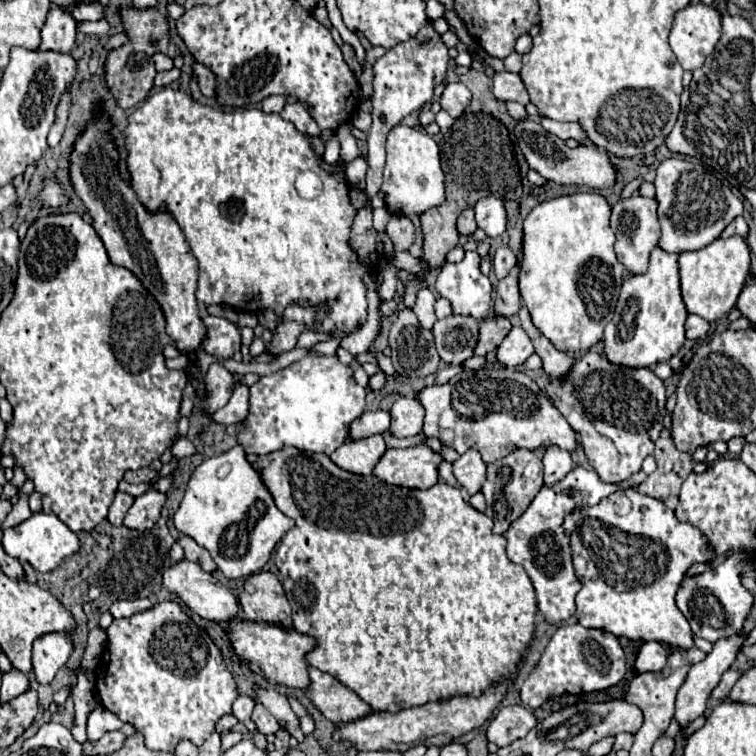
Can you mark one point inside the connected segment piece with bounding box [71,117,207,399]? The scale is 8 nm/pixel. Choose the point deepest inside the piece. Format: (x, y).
(151, 245)

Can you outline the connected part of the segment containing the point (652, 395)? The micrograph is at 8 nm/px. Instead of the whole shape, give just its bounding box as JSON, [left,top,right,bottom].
[547,353,667,483]

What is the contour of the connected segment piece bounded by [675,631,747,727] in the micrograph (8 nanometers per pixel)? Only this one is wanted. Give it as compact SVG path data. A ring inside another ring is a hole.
M741 631L739 635L731 635L731 639L719 639L717 643L713 643L713 651L707 653L707 657L705 657L701 663L697 663L697 665L693 665L693 667L689 669L685 683L681 685L681 689L679 689L679 693L677 693L675 719L681 723L681 727L687 725L689 721L701 717L701 715L705 713L705 709L707 709L707 699L709 699L711 691L713 691L715 685L719 683L721 675L735 663L735 659L737 659L741 647L745 645L745 639L747 639L747 633L745 633L745 631Z

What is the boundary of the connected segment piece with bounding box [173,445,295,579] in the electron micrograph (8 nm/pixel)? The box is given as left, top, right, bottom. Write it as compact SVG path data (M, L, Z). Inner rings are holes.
M239 445L219 457L203 461L193 471L173 521L179 533L193 537L211 553L221 573L229 579L257 573L269 561L281 537L295 525L293 519L277 509L261 473L249 463Z

